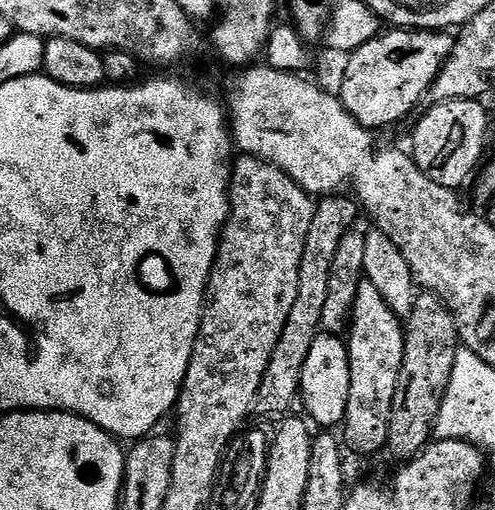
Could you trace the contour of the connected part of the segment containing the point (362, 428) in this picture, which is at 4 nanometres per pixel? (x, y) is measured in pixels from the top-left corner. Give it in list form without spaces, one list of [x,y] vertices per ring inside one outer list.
[[[366,278],[361,279],[358,293],[354,297],[350,326],[346,331],[346,344],[349,353],[350,391],[342,422],[342,443],[349,452],[352,450],[356,455],[376,455],[388,446],[390,409],[394,405],[394,389],[398,389],[398,373],[402,369],[404,356],[404,323],[401,316],[395,315],[390,305],[382,301],[382,293],[378,293],[378,289]]]

